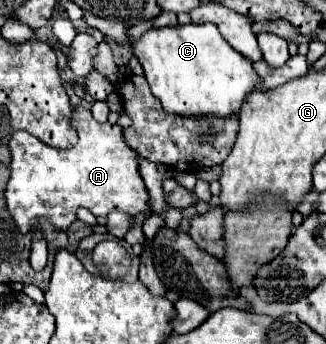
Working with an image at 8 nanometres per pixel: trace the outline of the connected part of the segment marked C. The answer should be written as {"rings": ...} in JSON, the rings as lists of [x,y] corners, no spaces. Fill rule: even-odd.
{"rings":[[[214,24],[152,28],[138,42],[132,42],[132,52],[144,68],[152,94],[168,114],[228,118],[238,114],[248,94],[260,86],[252,62],[228,44]]]}

